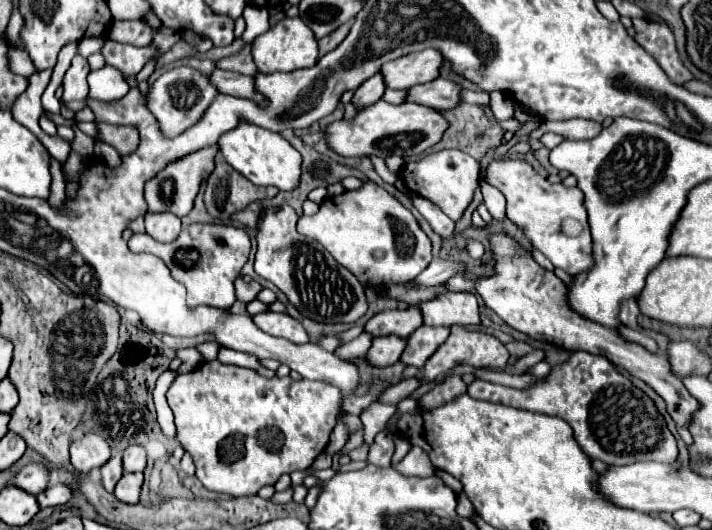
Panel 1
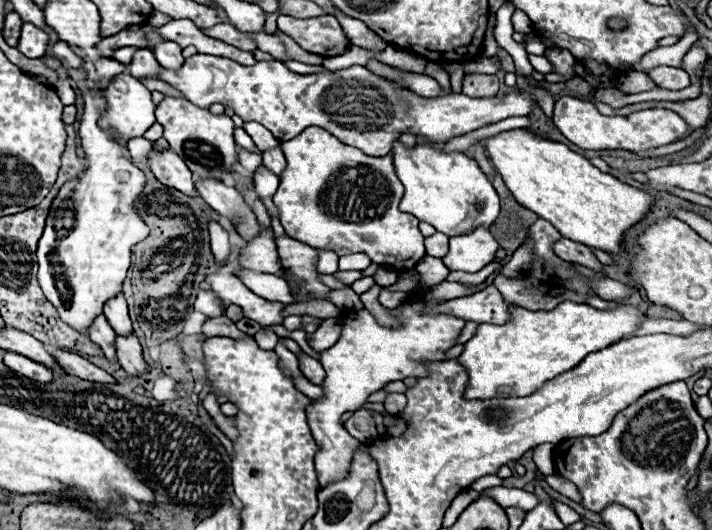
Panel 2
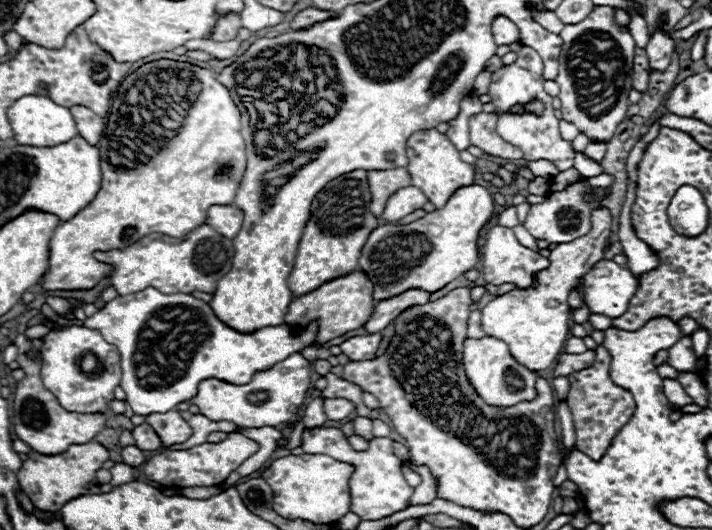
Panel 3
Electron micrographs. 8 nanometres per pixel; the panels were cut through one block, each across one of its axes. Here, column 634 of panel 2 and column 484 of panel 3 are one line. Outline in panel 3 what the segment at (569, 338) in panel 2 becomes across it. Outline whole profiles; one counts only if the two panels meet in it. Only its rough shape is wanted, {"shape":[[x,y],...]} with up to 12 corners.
{"shape":[[610,212],[556,246],[536,286],[484,306],[482,330],[528,370],[570,332],[568,294],[612,236]]}

